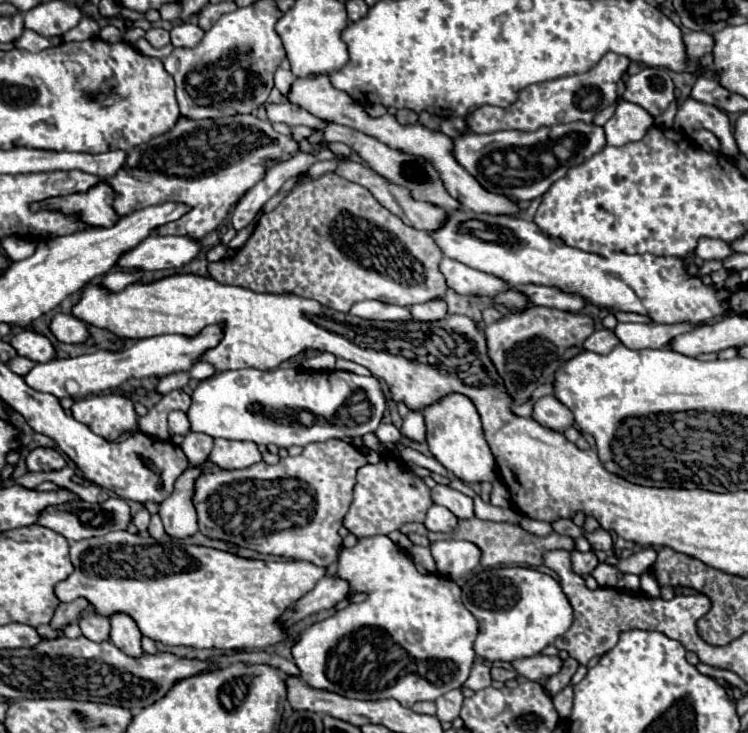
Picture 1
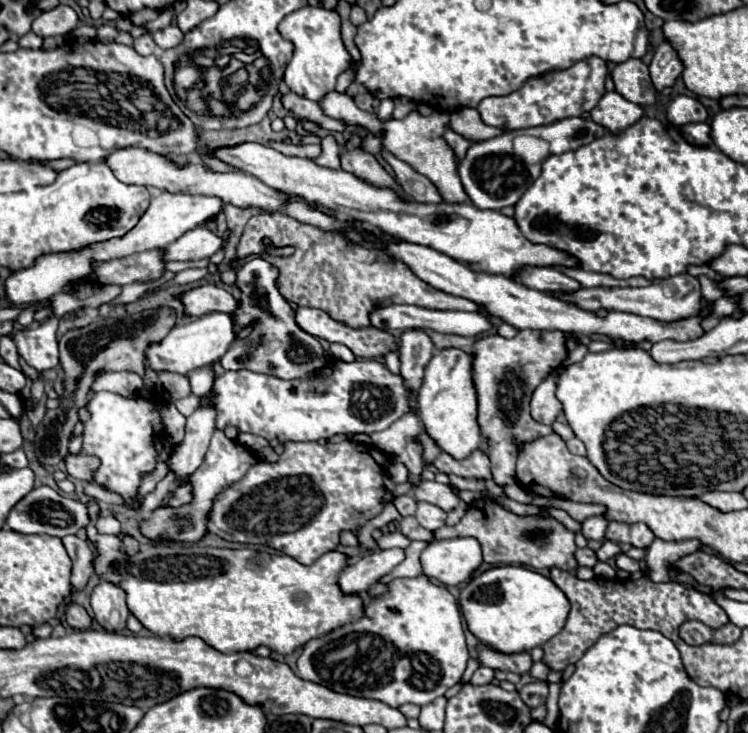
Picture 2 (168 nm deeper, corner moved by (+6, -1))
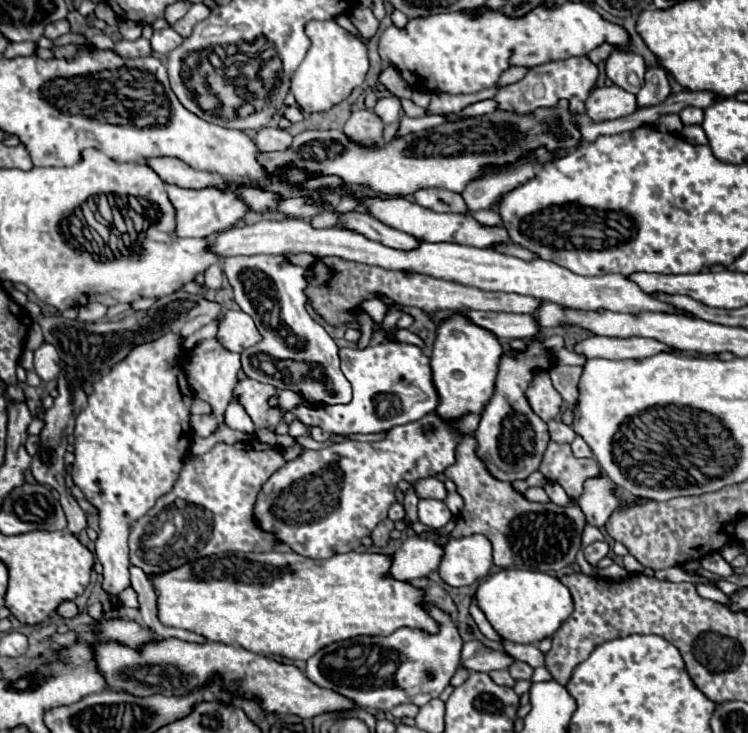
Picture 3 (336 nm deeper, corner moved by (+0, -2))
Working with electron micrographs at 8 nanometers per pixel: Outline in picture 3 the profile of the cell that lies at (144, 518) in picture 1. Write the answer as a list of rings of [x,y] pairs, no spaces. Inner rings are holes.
[[[139,568],[131,570],[131,586],[133,586],[133,590],[137,592],[137,598],[139,598],[139,610],[141,610],[141,616],[143,616],[143,626],[149,628],[149,632],[153,636],[159,636],[159,638],[177,636],[177,638],[191,640],[191,642],[205,642],[205,638],[201,638],[199,634],[189,634],[187,630],[169,630],[159,622],[157,604],[155,604],[155,600],[157,600],[155,590],[153,590],[149,578],[145,578],[145,574]]]

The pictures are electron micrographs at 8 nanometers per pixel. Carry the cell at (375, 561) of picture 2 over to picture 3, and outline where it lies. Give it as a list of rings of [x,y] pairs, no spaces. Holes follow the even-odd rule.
[[[417,536],[407,538],[401,546],[391,554],[391,566],[387,576],[395,580],[413,580],[429,576],[437,570],[443,548],[433,540],[421,540]]]

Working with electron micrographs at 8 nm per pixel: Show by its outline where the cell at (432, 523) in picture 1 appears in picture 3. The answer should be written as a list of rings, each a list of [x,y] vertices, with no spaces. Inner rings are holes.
[[[419,500],[419,522],[429,528],[443,528],[453,518],[451,510],[441,500]]]

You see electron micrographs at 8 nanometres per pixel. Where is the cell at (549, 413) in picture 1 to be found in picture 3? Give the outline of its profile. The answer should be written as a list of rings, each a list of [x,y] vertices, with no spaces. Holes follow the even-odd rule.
[[[537,372],[535,374],[535,378],[533,378],[533,382],[527,390],[527,398],[529,398],[529,404],[531,404],[533,412],[545,422],[553,420],[561,412],[561,406],[563,406],[563,398],[553,388],[547,372]]]

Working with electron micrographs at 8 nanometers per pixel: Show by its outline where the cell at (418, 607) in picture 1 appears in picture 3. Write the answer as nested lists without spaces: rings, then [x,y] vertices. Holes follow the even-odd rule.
[[[431,602],[421,606],[439,624],[439,632],[429,634],[419,628],[399,628],[389,636],[355,636],[333,642],[307,660],[307,678],[369,710],[387,712],[403,702],[425,706],[449,686],[453,674],[461,666],[463,638],[445,610]]]

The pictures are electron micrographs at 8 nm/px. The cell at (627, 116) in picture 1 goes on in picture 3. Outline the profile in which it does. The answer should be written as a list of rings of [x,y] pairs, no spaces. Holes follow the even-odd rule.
[[[619,86],[595,88],[593,94],[587,98],[585,106],[587,106],[585,114],[593,122],[625,118],[625,116],[639,110],[637,98],[633,94],[629,94],[627,90],[621,90]]]

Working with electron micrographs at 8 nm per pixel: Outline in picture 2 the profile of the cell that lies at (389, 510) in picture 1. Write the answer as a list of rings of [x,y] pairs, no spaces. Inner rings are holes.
[[[403,495],[403,497],[397,497],[395,499],[395,507],[397,511],[405,517],[405,515],[413,515],[417,511],[417,501],[411,497],[411,495]]]

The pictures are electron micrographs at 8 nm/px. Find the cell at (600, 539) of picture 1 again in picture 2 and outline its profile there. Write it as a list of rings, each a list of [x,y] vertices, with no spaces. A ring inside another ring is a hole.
[[[587,517],[581,523],[581,533],[585,535],[585,539],[601,541],[605,537],[605,529],[607,529],[607,519],[605,517]]]

